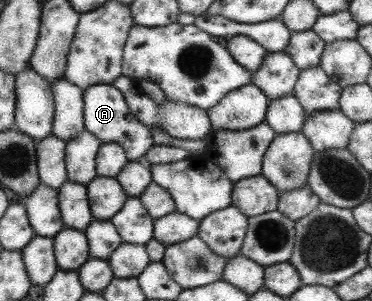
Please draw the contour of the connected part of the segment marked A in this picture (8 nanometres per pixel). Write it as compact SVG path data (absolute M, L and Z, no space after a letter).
M111 84L90 85L82 93L84 130L102 143L115 143L125 152L127 161L138 161L153 145L151 132L137 121L127 107L121 92Z

